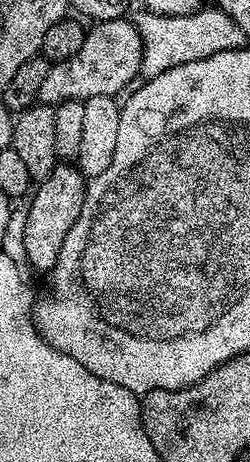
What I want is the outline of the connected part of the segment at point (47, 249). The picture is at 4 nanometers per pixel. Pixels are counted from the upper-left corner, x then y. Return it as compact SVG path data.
M59 162L56 163L53 174L38 181L37 187L30 193L31 204L26 205L27 221L21 243L28 262L37 271L47 274L55 267L57 258L61 254L61 246L69 230L73 230L73 222L77 222L81 214L81 206L85 206L88 185L83 173L74 163Z

